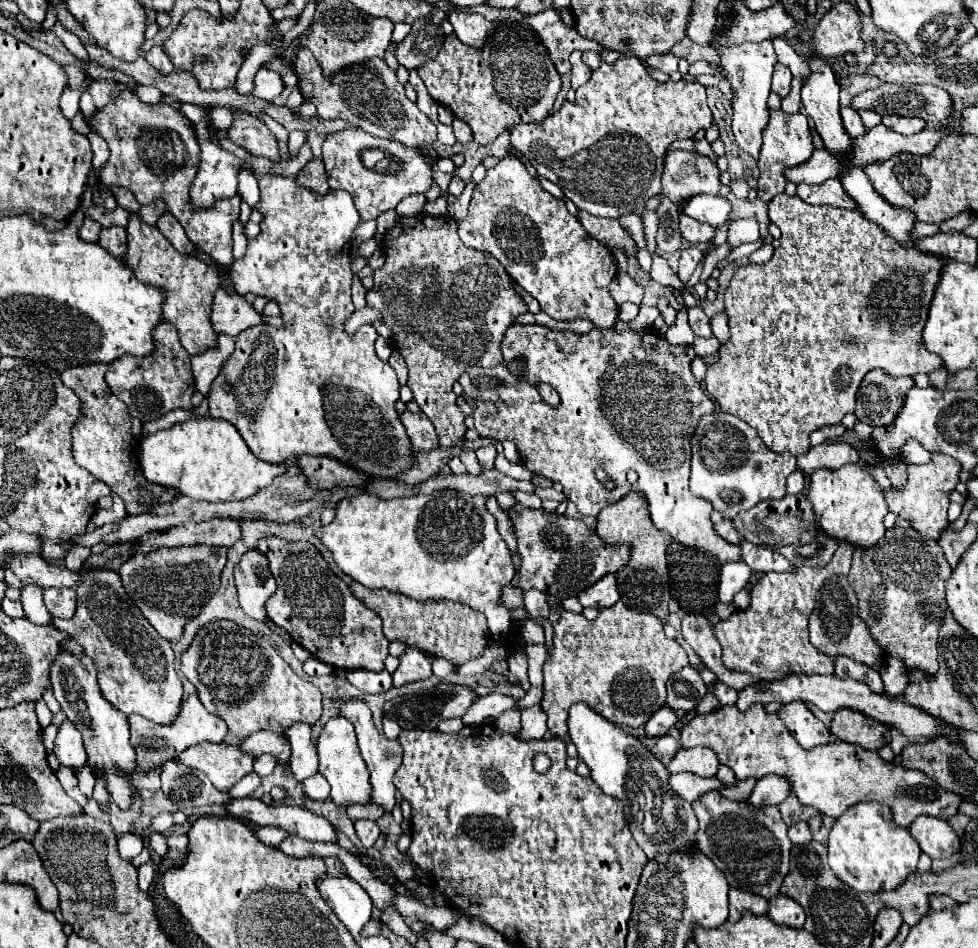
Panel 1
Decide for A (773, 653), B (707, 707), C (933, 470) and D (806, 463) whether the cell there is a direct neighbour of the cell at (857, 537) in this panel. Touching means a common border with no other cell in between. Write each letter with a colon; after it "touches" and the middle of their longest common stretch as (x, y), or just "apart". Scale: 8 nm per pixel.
A: touches (848, 541)
B: apart
C: touches (885, 501)
D: touches (832, 468)

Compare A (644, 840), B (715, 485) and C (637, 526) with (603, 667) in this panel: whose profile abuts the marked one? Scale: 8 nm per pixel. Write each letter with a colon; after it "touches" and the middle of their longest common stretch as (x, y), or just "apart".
A: touches (592, 710)
B: apart
C: touches (643, 611)

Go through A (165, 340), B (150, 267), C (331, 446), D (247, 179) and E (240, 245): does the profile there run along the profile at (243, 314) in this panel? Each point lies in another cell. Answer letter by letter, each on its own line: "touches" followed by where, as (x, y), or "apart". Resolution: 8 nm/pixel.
A: apart
B: touches (211, 312)
C: touches (247, 328)
D: apart
E: apart

